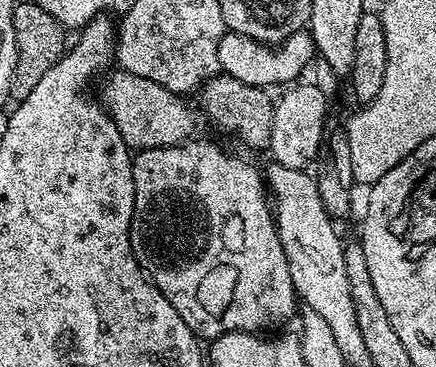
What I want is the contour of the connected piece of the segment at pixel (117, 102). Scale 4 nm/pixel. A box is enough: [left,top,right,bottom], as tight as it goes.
[101,71,195,149]

